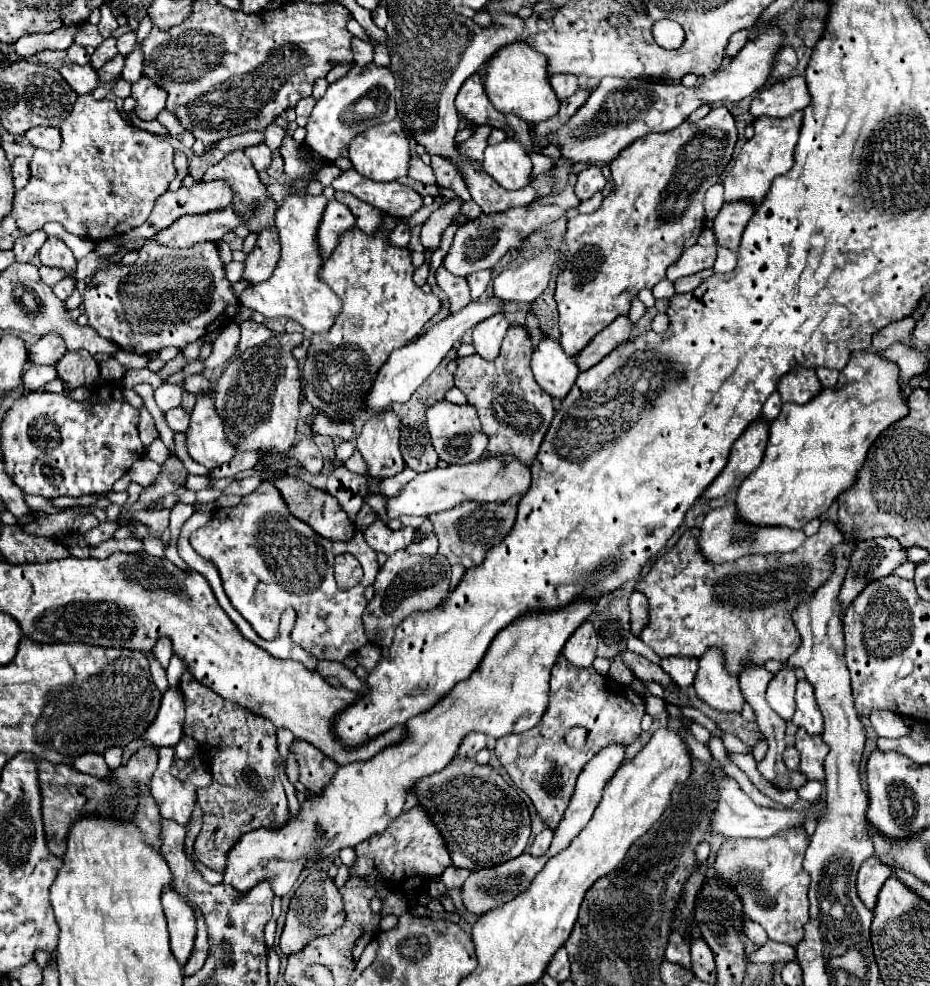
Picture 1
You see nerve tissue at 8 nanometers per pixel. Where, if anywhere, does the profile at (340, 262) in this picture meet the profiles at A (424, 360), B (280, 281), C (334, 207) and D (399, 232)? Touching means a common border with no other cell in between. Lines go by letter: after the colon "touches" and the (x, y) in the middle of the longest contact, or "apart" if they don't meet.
A: touches (381, 368)
B: touches (335, 293)
C: touches (339, 242)
D: touches (392, 244)

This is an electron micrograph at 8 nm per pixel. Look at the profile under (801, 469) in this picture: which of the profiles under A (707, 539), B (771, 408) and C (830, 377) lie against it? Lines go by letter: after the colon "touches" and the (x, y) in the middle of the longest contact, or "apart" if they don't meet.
A: touches (761, 526)
B: touches (778, 413)
C: touches (836, 385)

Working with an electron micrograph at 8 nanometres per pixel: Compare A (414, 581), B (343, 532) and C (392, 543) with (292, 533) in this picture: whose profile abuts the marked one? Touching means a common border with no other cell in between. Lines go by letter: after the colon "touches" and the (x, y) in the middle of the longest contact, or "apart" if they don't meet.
A: touches (363, 623)
B: touches (306, 523)
C: touches (368, 543)

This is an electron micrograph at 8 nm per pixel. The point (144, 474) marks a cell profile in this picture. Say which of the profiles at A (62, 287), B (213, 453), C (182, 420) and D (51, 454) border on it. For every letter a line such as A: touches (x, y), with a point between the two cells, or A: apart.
A: apart
B: apart
C: apart
D: touches (134, 463)

